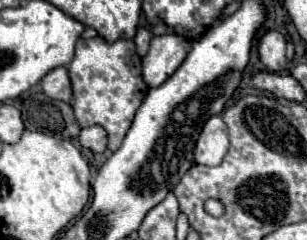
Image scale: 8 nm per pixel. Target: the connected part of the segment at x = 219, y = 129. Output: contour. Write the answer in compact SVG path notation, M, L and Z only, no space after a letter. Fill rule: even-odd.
M210 116L204 124L194 148L194 162L218 166L228 150L228 128L220 116Z

